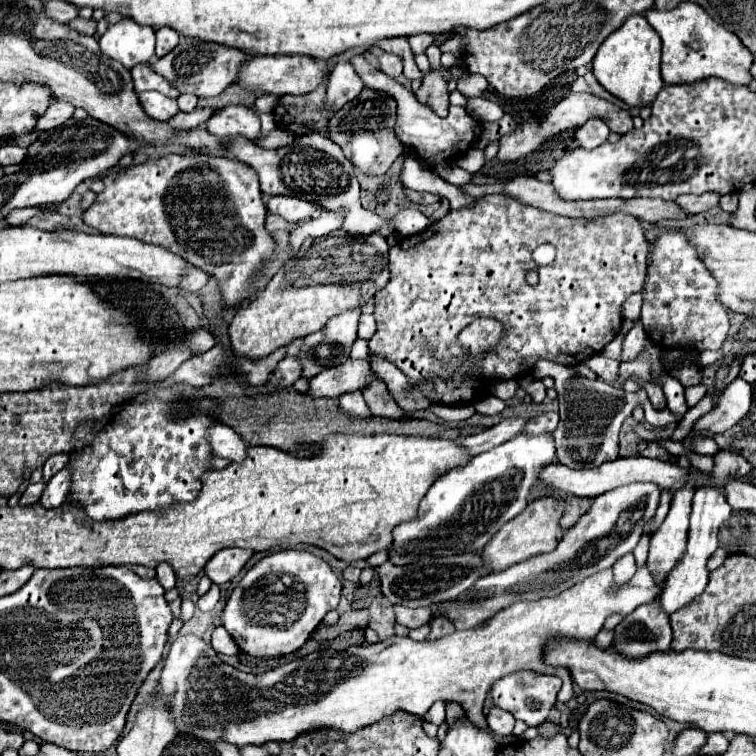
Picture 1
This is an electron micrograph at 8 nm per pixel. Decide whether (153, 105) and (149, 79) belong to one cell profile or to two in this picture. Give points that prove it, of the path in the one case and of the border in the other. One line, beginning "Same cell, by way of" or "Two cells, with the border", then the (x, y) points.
Two cells, with the border (137, 93), (146, 91), (159, 91), (160, 93), (163, 93), (165, 96), (171, 97), (172, 99), (176, 100)

